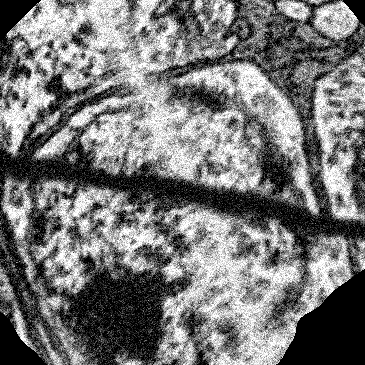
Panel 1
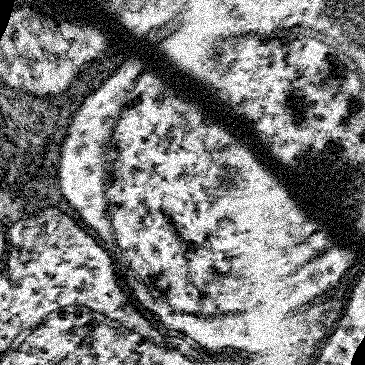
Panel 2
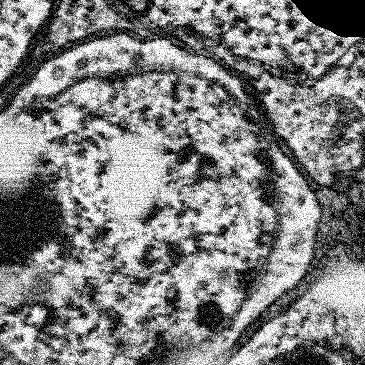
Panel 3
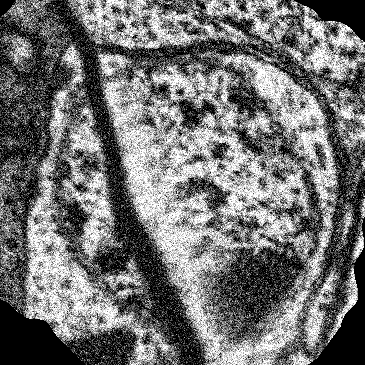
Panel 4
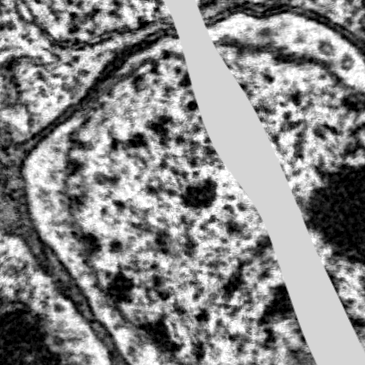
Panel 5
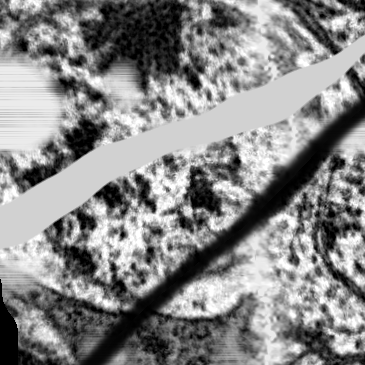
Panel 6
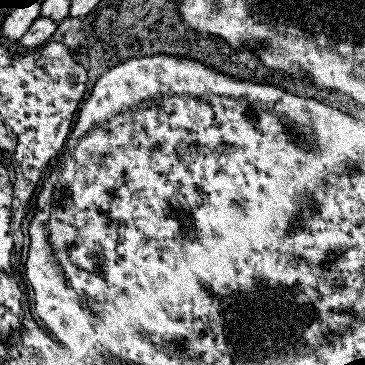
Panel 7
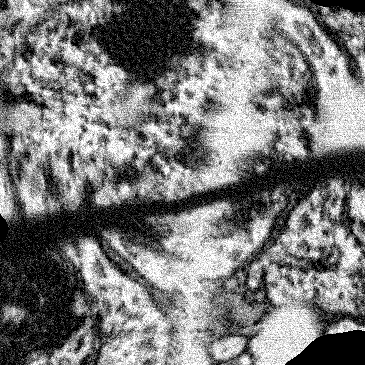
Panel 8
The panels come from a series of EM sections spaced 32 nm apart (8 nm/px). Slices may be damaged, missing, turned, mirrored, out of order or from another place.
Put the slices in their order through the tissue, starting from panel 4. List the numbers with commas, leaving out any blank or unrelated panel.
4, 6, 7, 2, 5, 3, 1, 8

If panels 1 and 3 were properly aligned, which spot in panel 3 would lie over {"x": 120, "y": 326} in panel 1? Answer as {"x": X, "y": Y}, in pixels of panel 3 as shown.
{"x": 9, "y": 223}

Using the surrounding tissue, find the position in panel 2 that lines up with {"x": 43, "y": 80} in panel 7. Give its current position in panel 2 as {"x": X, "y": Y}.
{"x": 40, "y": 256}

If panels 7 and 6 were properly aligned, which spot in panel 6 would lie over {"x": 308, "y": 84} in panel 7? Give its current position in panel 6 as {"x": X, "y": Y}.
{"x": 60, "y": 312}

